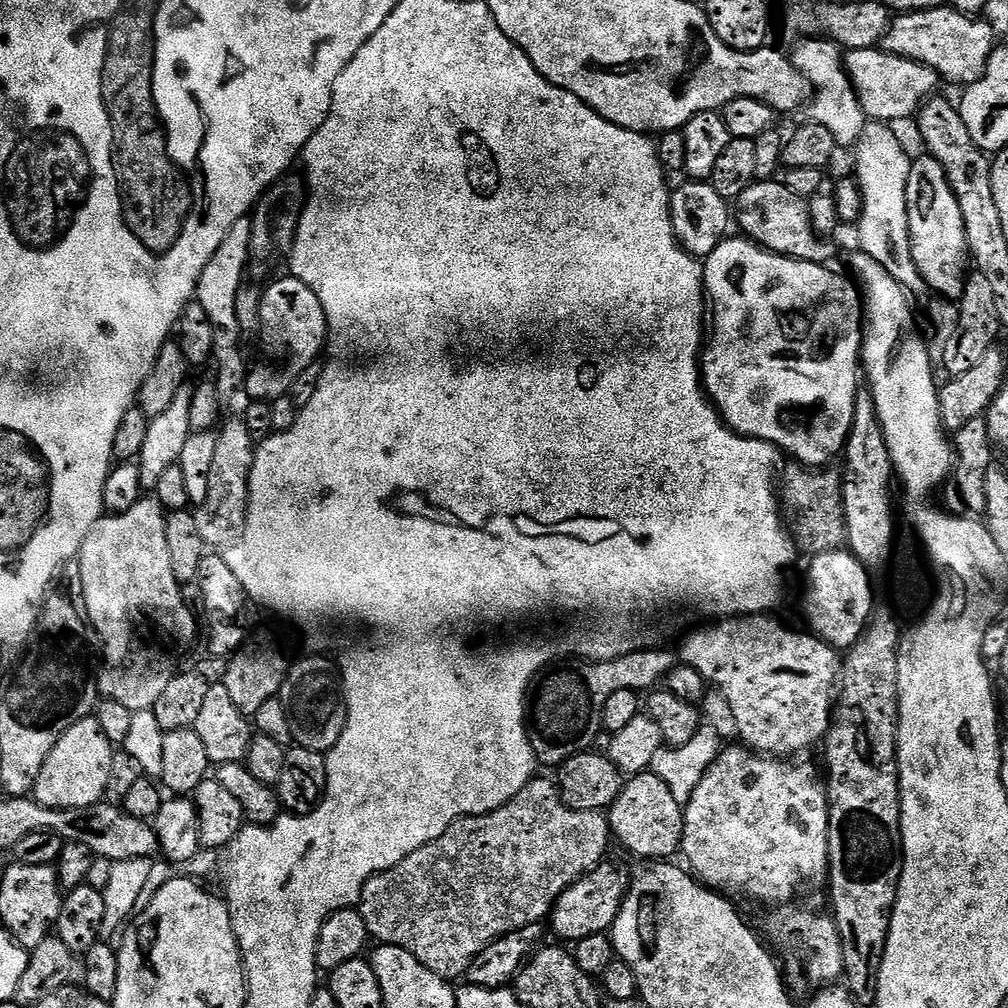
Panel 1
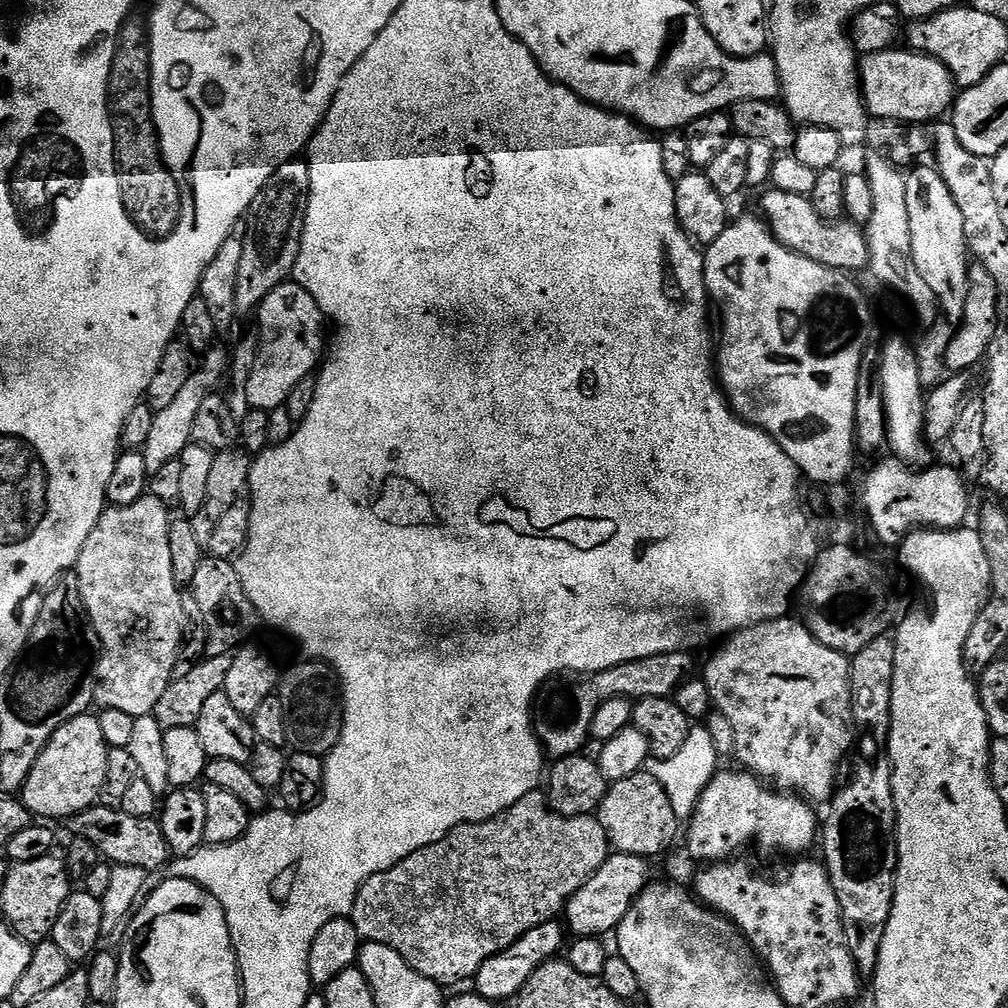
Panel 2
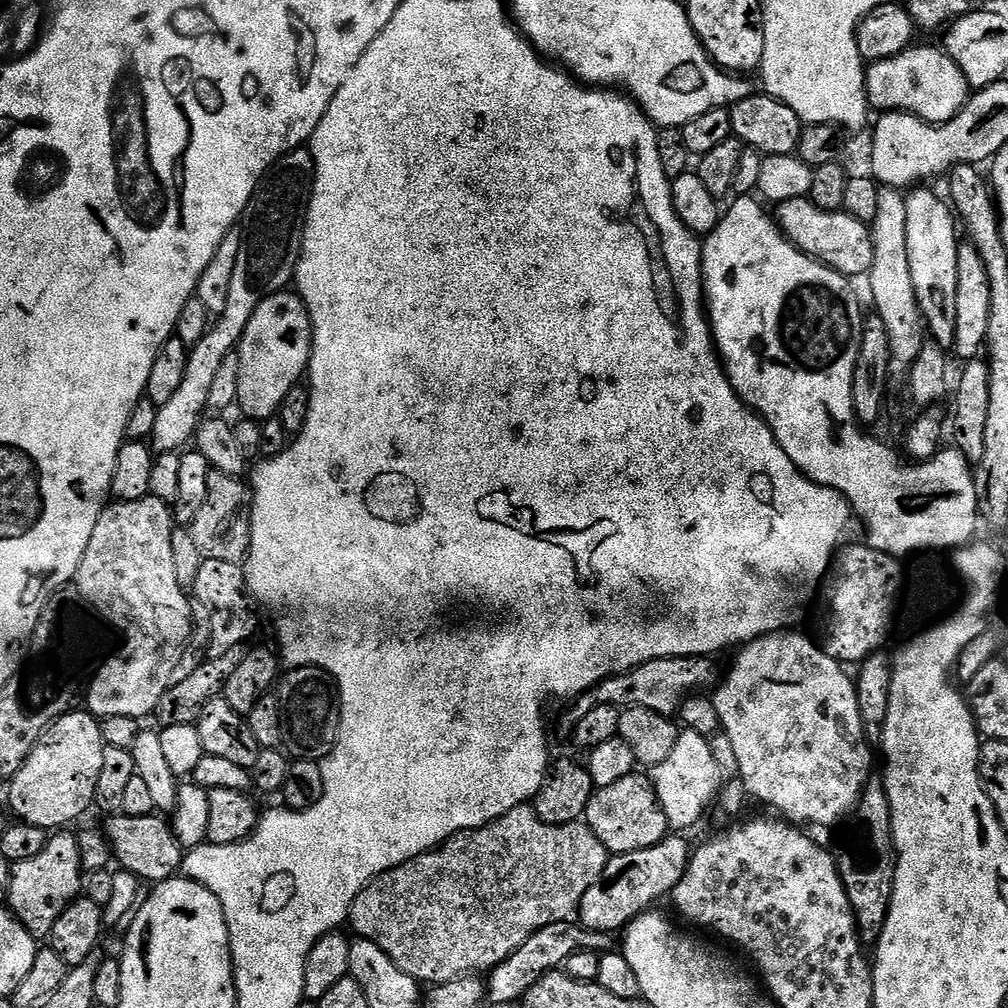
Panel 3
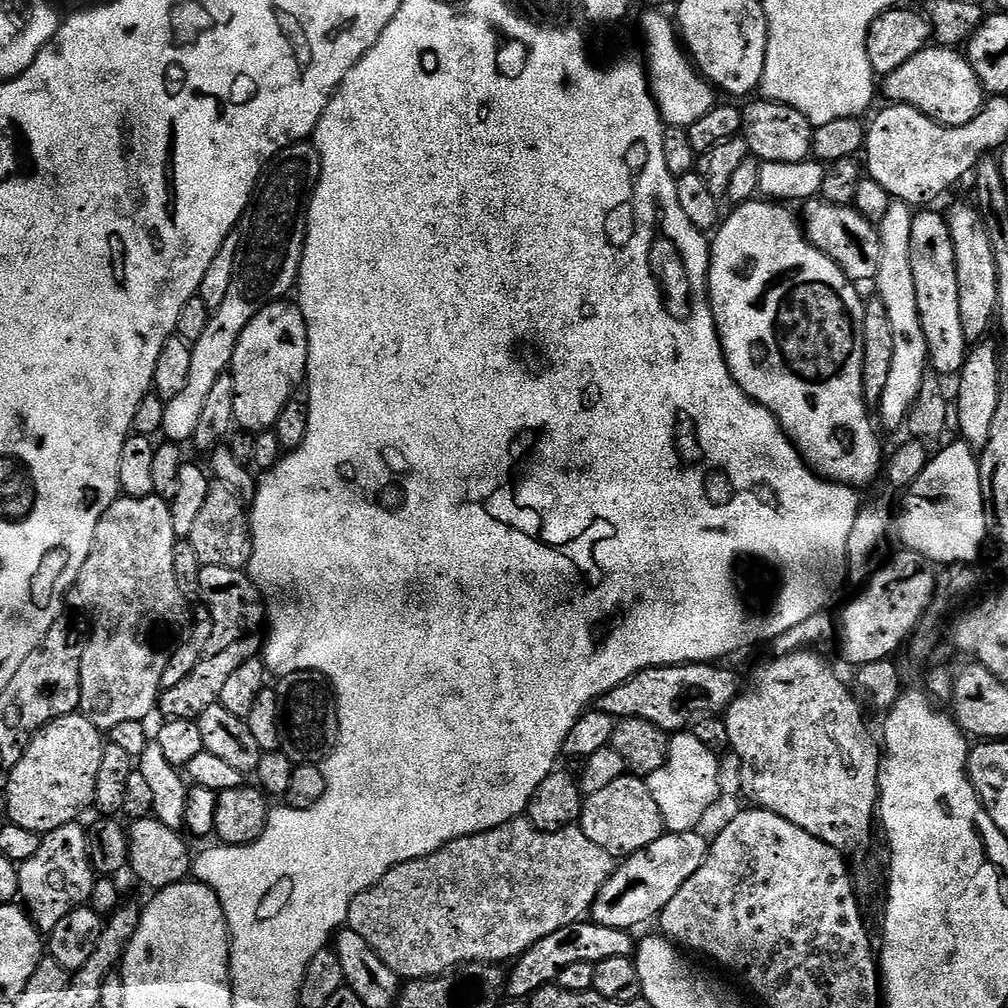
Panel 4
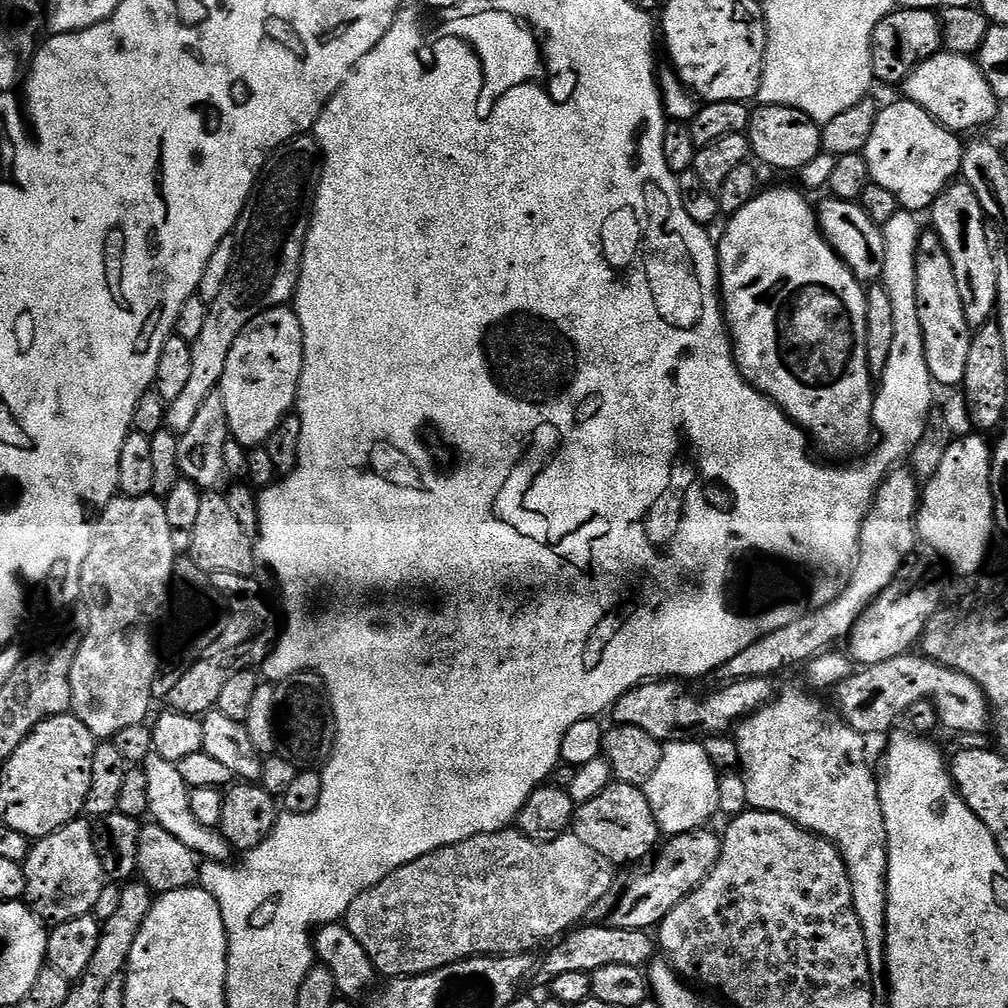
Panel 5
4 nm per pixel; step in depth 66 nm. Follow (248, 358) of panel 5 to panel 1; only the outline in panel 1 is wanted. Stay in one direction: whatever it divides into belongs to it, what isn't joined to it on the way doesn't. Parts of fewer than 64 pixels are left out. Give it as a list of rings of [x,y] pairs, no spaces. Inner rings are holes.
[[[285,274],[281,280],[263,289],[264,298],[260,307],[261,336],[259,343],[264,344],[264,360],[268,364],[251,365],[247,373],[243,391],[249,392],[252,400],[271,402],[285,395],[306,366],[321,359],[328,343],[328,319],[326,310],[297,276]]]

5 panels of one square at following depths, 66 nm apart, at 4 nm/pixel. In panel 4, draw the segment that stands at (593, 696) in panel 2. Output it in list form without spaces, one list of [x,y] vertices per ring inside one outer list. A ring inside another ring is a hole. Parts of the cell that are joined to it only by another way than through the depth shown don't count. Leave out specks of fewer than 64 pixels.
[[[715,663],[702,664],[667,664],[657,668],[643,668],[641,672],[635,672],[630,679],[614,686],[598,701],[598,708],[608,716],[616,720],[629,720],[638,718],[658,726],[665,734],[675,734],[687,729],[697,718],[705,714],[720,714],[732,705],[735,696],[742,691],[742,680],[739,680],[728,668],[716,668]]]

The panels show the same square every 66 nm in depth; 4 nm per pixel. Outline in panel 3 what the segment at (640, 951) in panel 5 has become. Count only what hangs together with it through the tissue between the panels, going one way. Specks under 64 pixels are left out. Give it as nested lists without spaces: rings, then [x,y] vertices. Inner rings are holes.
[[[572,920],[554,922],[550,926],[542,926],[538,934],[530,934],[510,958],[498,962],[498,966],[490,969],[486,976],[486,1000],[492,1004],[512,1004],[523,1000],[524,995],[548,972],[554,972],[565,967],[567,959],[580,951],[603,954],[613,947],[613,937],[607,932],[591,932]]]

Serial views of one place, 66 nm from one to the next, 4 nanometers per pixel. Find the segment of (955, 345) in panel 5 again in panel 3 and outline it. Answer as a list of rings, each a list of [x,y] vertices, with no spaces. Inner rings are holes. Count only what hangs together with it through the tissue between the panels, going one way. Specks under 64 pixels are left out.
[[[916,186],[907,193],[906,200],[906,246],[910,258],[910,274],[914,282],[916,299],[919,300],[923,315],[931,325],[933,337],[946,346],[955,345],[956,333],[951,323],[936,324],[945,312],[948,318],[956,315],[956,287],[958,286],[958,250],[961,237],[956,237],[958,220],[943,195],[931,192],[931,187]],[[944,199],[944,200],[943,200]],[[953,216],[953,217],[952,217]],[[932,324],[936,324],[932,328]],[[933,332],[933,334],[932,334]]]

